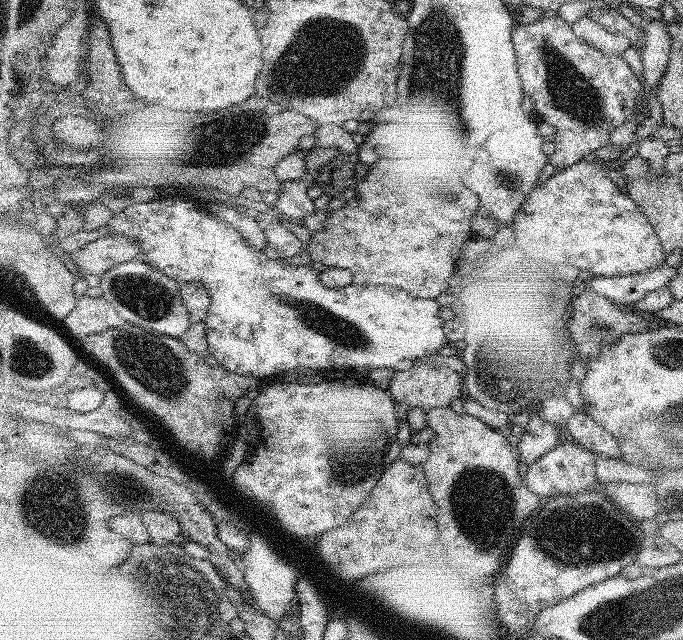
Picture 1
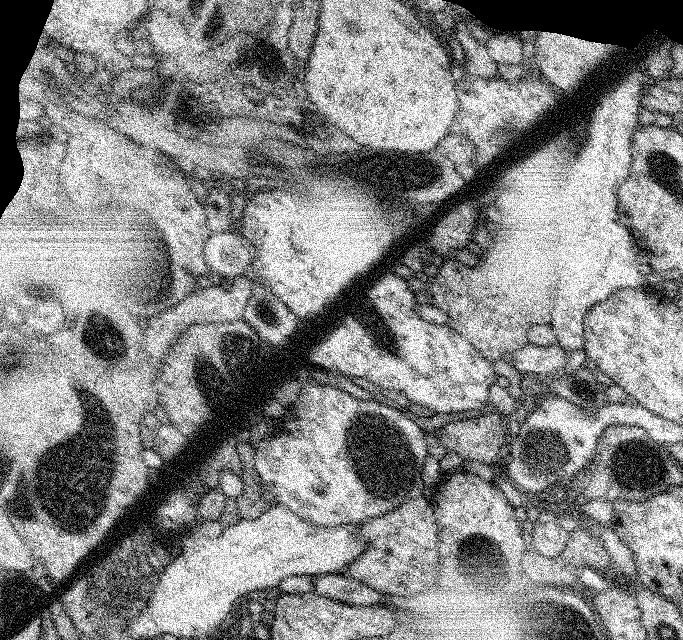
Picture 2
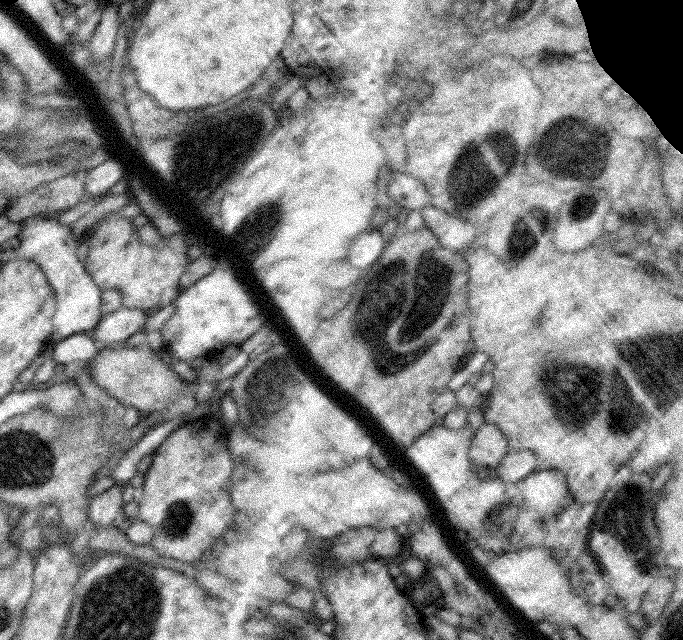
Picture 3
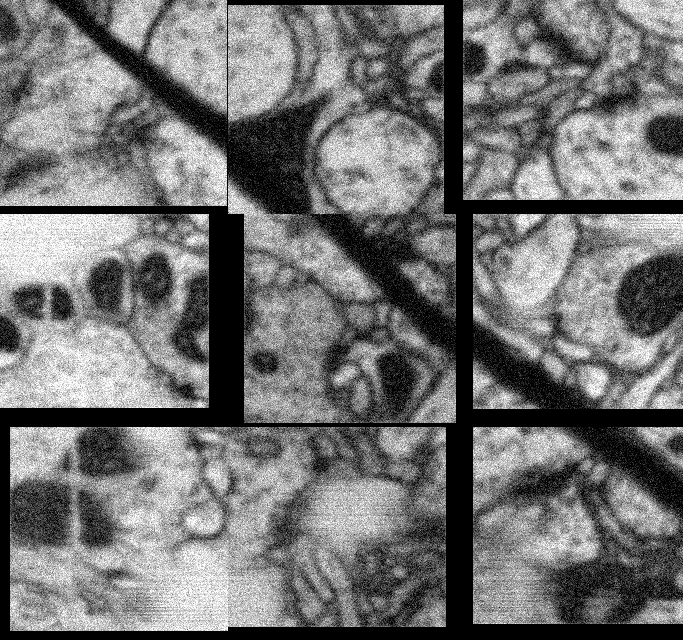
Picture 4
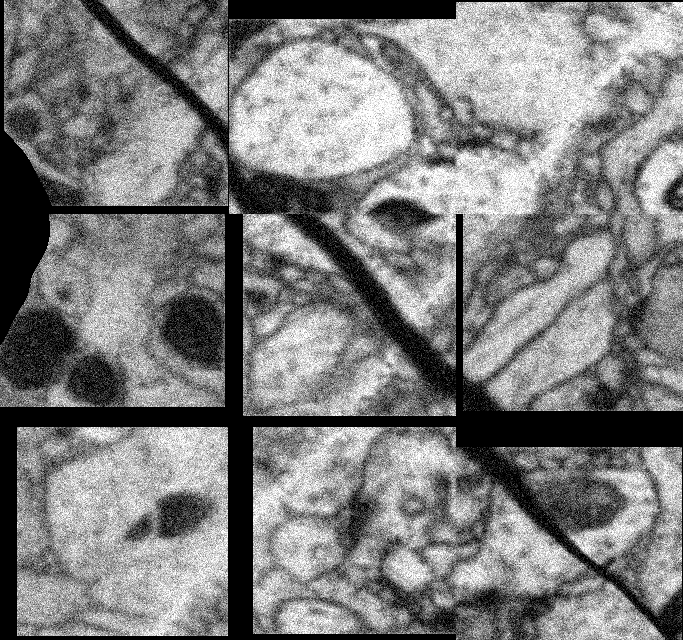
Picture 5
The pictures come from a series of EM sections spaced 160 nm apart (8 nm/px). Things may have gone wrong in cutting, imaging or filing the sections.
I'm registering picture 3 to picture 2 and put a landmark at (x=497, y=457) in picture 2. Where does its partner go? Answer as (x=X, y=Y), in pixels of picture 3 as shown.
(x=154, y=424)

